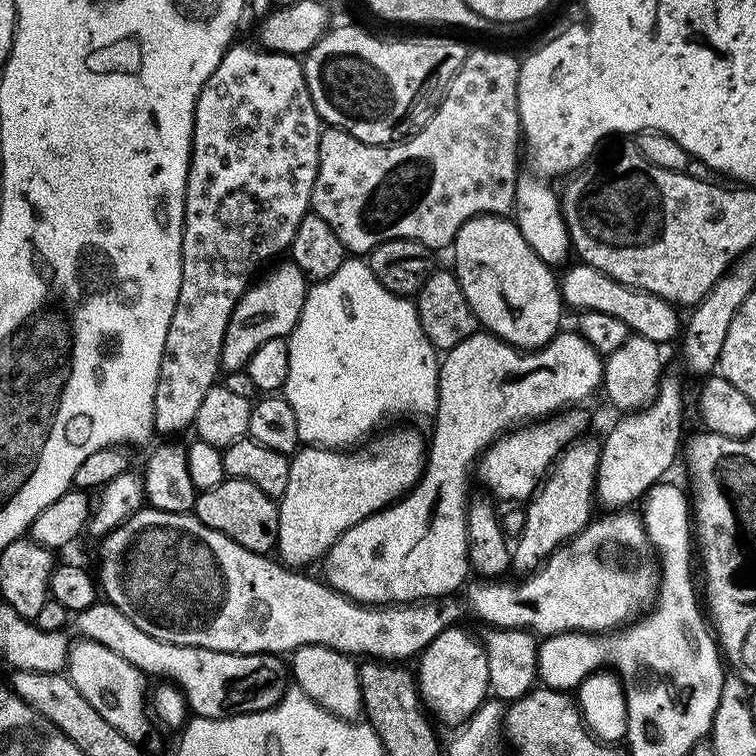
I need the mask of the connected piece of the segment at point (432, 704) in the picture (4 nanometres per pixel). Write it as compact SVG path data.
M453 626L442 630L419 654L420 669L417 667L414 672L425 709L437 721L453 726L465 724L490 696L490 670L483 643L461 628Z

